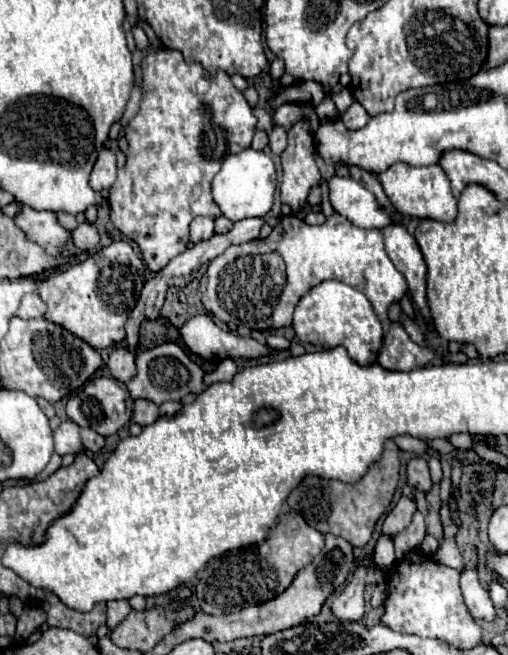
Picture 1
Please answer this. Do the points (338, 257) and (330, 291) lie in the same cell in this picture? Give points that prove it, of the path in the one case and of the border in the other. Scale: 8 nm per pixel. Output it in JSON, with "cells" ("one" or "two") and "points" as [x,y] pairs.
{"cells":"two","points":[[292,326],[294,309],[297,307],[299,300],[317,284],[338,280],[363,292],[373,305],[376,315],[385,327]]}

